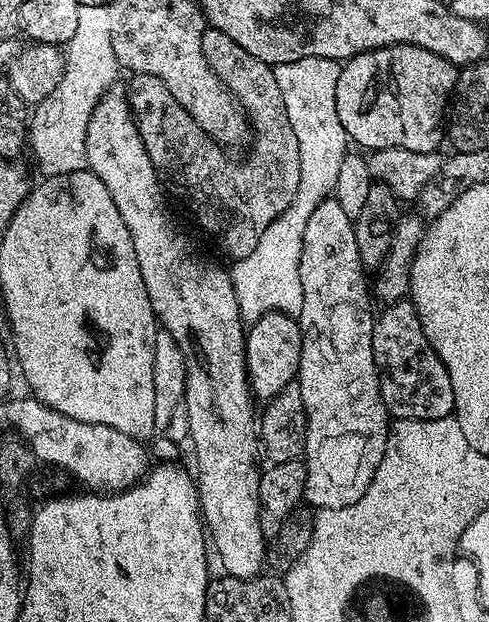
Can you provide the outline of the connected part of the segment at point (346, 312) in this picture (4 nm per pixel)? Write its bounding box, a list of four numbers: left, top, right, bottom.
[296,198,392,509]

